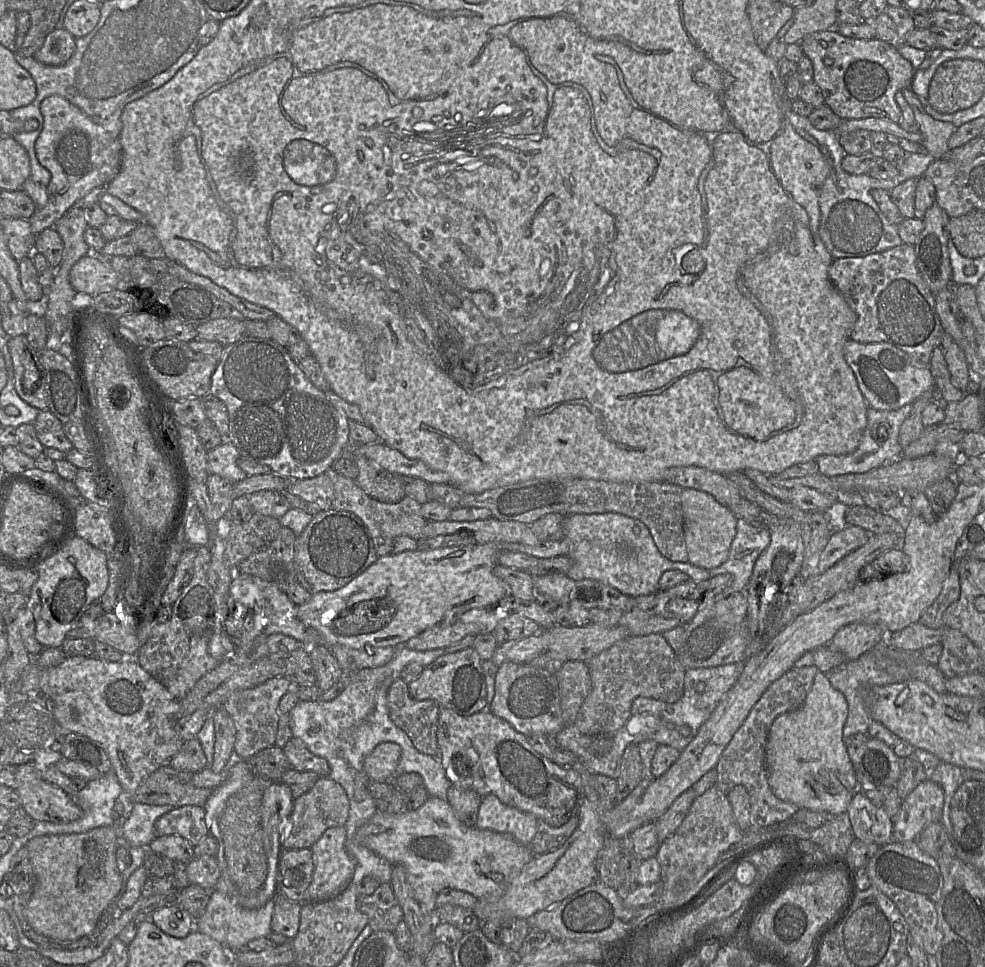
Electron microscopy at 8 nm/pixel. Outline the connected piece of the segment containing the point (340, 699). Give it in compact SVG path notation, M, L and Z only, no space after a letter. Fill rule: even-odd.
M405 645L398 647L393 659L384 666L374 668L363 668L353 673L353 679L345 687L339 696L331 701L302 701L299 700L297 705L290 712L290 726L294 738L298 738L303 741L306 747L313 754L322 757L327 760L330 766L329 778L339 783L345 790L349 800L349 816L345 824L347 831L346 846L349 855L352 857L355 863L355 871L351 881L352 885L357 885L366 876L372 876L376 878L379 883L390 883L392 865L383 857L379 856L372 850L359 845L354 840L354 835L357 830L365 824L369 819L378 811L376 801L371 796L368 790L368 784L370 779L364 771L364 760L372 752L372 750L382 742L395 742L401 747L401 757L393 779L388 782L394 782L400 775L410 772L419 773L424 781L424 787L429 792L430 796L435 796L442 800L447 800L447 791L451 786L450 781L447 779L445 770L441 765L440 756L431 756L419 752L410 737L391 720L387 704L387 691L391 683L401 678L401 672L403 668L411 663L417 662L423 667L428 666L434 662L438 657L444 655L445 648L433 649L428 651L416 651L407 648Z

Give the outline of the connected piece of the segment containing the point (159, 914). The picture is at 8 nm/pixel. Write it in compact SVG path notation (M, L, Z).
M177 904L155 909L149 919L162 932L174 938L184 938L194 930L194 919Z

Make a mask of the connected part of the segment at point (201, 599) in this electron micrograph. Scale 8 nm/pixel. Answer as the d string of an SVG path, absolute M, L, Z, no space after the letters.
M209 546L198 547L193 576L172 604L171 618L166 622L155 619L149 638L135 655L138 664L177 700L182 700L199 678L221 662L208 652L208 642L214 631L214 591L207 581L210 560Z

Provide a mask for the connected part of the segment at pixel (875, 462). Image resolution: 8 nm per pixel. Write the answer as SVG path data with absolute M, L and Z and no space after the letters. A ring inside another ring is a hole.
M912 404L891 411L879 411L869 407L867 427L858 448L847 455L821 455L817 457L815 461L819 467L819 472L830 478L842 474L864 473L902 457L903 448L899 443L899 432L911 410Z

